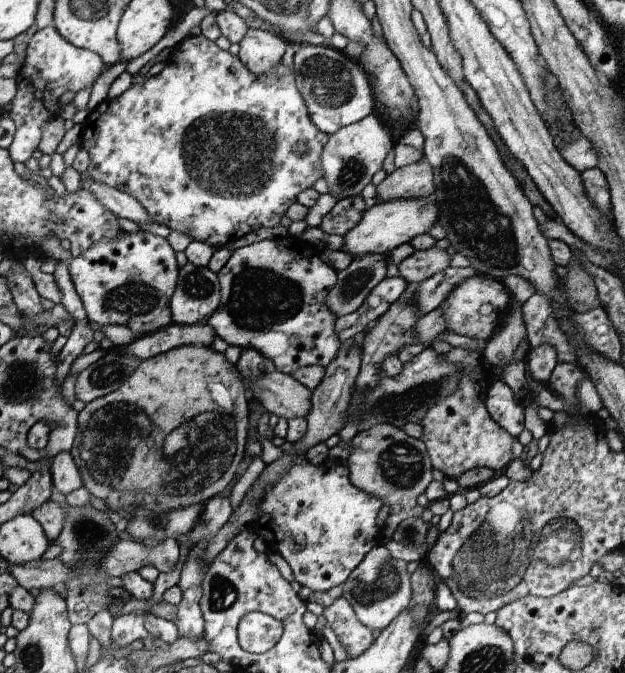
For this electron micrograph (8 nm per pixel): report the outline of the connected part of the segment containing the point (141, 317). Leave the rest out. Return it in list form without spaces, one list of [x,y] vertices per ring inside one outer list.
[[[140,230],[123,232],[118,240],[94,244],[85,255],[73,258],[69,274],[82,301],[87,318],[98,326],[125,326],[136,338],[161,331],[173,323],[172,298],[180,282],[176,254],[166,237]]]

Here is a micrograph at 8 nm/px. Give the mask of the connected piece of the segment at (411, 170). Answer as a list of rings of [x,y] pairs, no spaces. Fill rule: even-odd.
[[[422,159],[387,174],[377,186],[376,198],[381,203],[403,198],[429,198],[435,190],[433,168],[428,160]]]

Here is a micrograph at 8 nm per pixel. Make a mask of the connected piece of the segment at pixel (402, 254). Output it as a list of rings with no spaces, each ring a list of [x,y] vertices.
[[[406,242],[392,252],[354,257],[350,265],[340,271],[337,286],[330,292],[330,309],[337,318],[358,310],[374,286],[386,277],[389,261],[400,264],[414,251],[414,246]]]

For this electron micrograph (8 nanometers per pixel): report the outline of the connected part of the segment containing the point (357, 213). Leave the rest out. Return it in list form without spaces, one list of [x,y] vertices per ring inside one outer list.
[[[362,196],[340,199],[338,204],[324,216],[321,228],[326,234],[348,234],[366,214],[366,206]]]

